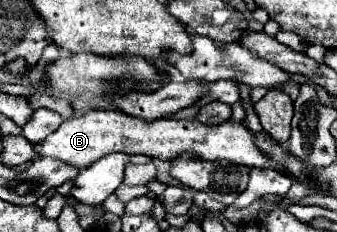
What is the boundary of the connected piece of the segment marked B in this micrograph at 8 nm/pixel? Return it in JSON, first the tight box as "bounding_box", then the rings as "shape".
{"bounding_box":[36,109,282,171],"shape":[[[94,109],[84,113],[82,117],[66,119],[58,131],[54,131],[44,143],[36,145],[38,155],[62,159],[74,167],[86,169],[100,157],[108,153],[128,153],[128,155],[148,155],[152,159],[174,161],[182,155],[190,155],[202,161],[232,161],[244,167],[274,167],[282,171],[276,163],[270,163],[266,155],[258,153],[254,147],[254,137],[244,127],[244,123],[224,121],[220,125],[202,125],[194,119],[158,119],[152,123],[144,123],[140,119],[128,117],[114,109]]]}

